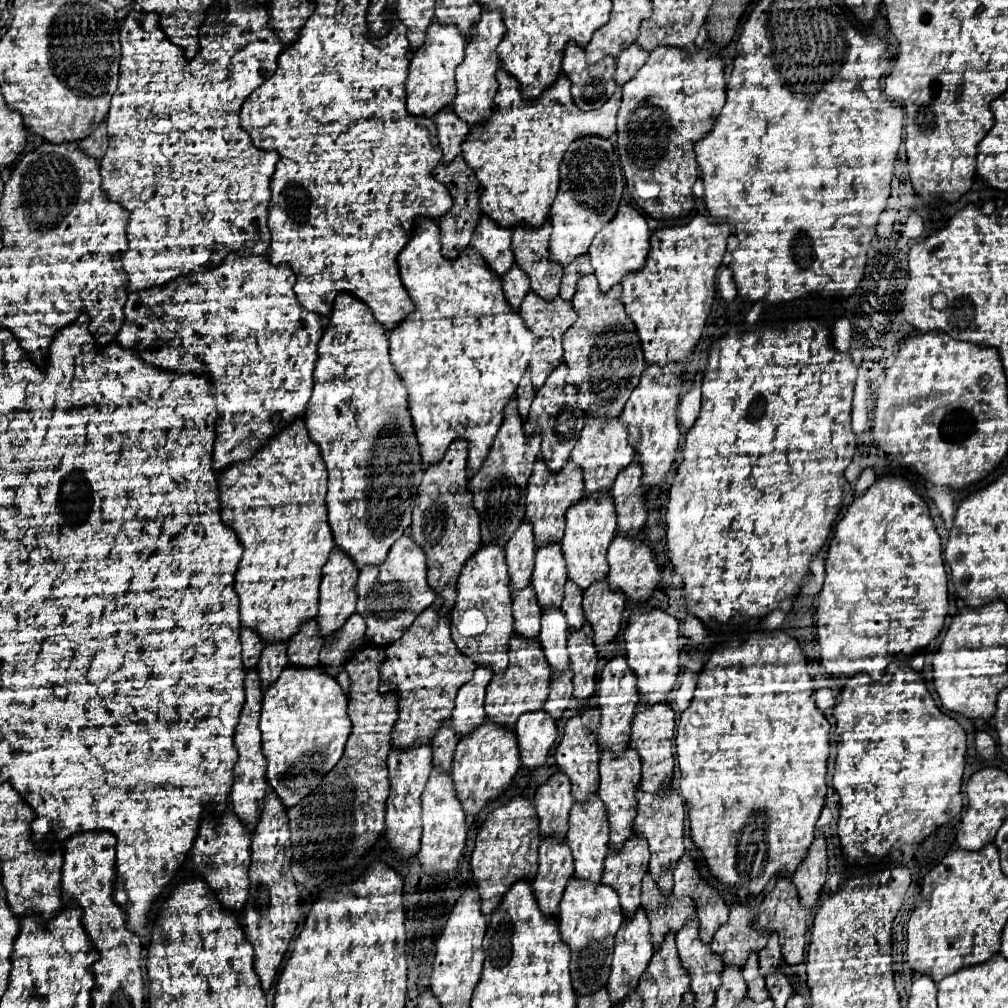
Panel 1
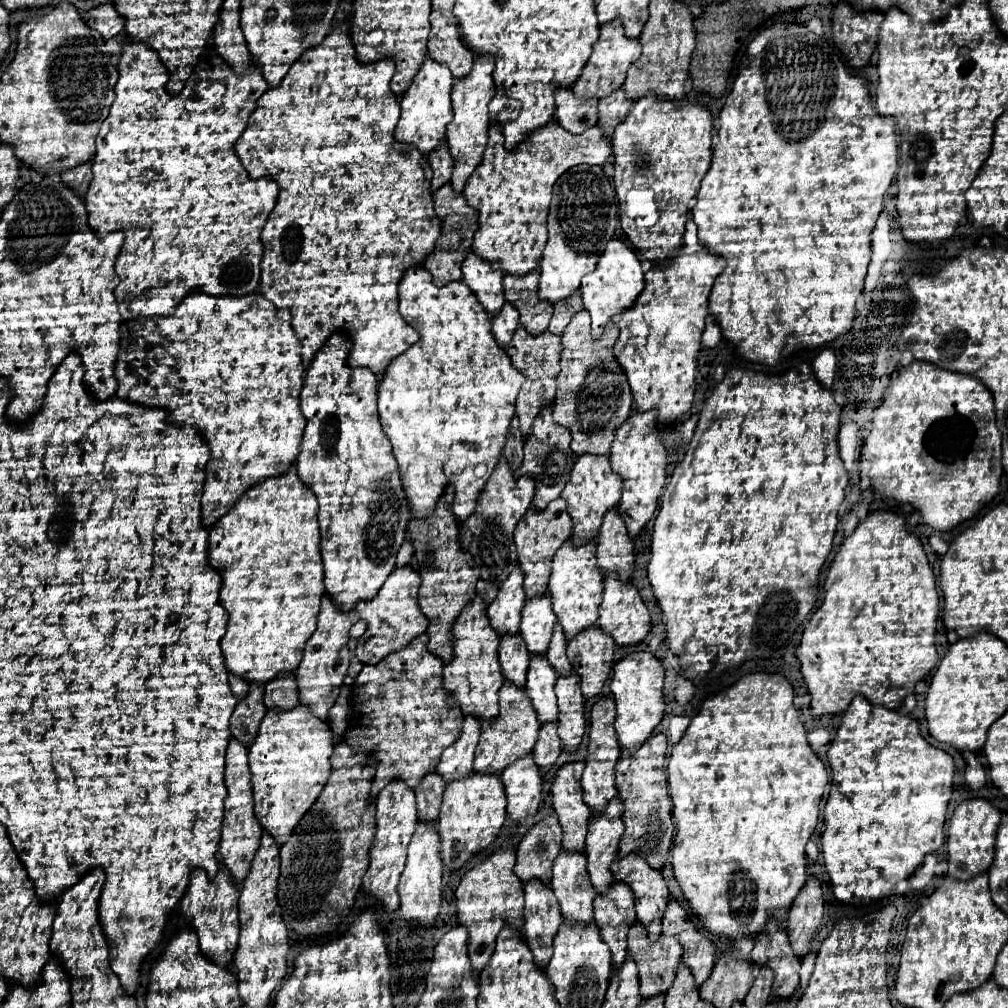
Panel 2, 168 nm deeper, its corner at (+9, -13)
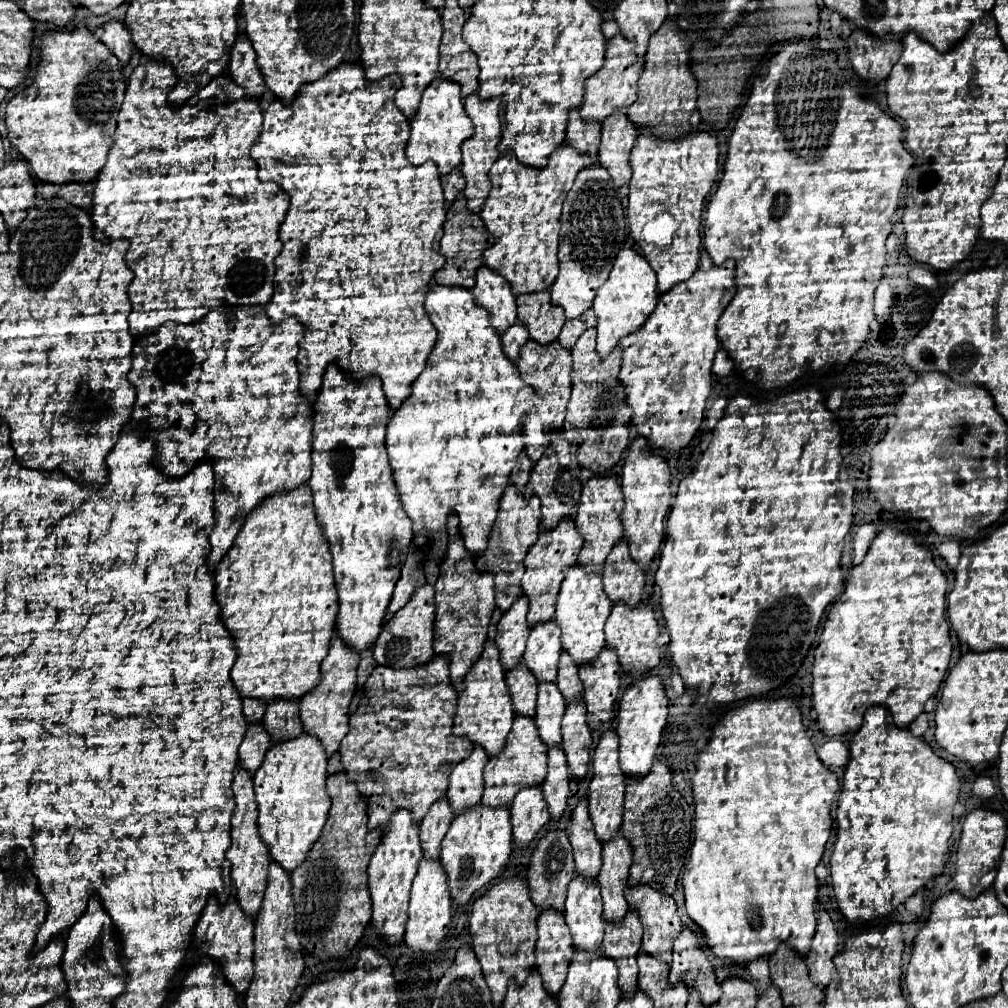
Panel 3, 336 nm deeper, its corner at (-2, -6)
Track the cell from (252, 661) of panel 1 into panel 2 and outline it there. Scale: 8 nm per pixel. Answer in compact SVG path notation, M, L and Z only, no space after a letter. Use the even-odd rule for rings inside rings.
M229 675L229 687L237 701L245 699L245 695L249 693L249 685L245 683L245 679L235 679L235 675Z

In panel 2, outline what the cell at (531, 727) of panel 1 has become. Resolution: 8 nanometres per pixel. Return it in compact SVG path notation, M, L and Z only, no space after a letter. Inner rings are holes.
M533 755L517 759L501 775L505 795L507 795L507 813L519 823L527 815L535 815L541 803L541 773L533 763Z

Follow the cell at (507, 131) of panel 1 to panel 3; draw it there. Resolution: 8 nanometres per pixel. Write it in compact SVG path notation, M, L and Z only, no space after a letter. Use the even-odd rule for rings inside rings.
M562 142L544 168L532 168L520 164L512 152L500 154L490 168L490 194L482 206L480 218L488 232L494 236L494 244L484 250L484 264L500 272L512 286L514 294L538 292L552 286L558 276L558 234L562 202L572 188L572 182L584 166L590 166L592 158L576 152L570 144Z

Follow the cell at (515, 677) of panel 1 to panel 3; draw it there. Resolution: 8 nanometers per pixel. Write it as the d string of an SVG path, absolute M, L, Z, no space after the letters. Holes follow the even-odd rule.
M516 714L514 726L506 738L506 746L496 756L490 756L486 762L486 768L484 768L486 788L484 788L482 804L510 806L510 802L514 800L514 796L520 788L532 786L532 784L542 784L542 780L546 776L546 752L548 752L548 746L540 740L540 734L536 732L536 720Z

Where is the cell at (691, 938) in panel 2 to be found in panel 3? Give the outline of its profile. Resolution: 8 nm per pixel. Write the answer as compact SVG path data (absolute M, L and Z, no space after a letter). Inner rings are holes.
M682 928L672 948L670 980L676 982L678 978L682 978L686 986L694 986L700 990L700 1000L704 1006L710 1006L722 996L714 966L710 964L708 948L700 944L700 936L690 928Z

